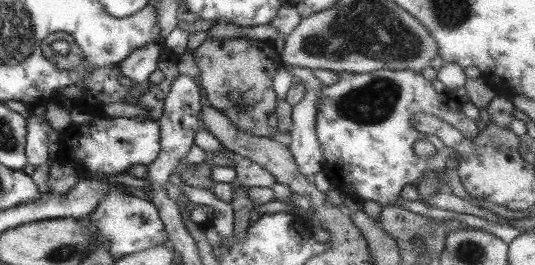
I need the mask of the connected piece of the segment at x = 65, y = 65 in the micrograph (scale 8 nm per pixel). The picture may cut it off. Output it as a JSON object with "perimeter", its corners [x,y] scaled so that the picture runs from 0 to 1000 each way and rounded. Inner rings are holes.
{"perimeter":[[[97,121],[97,128],[90,128],[73,162],[73,189],[82,223],[95,238],[105,268],[138,268],[138,260],[146,260],[157,238],[157,204],[150,196],[150,181],[146,181],[136,140],[123,128],[123,121]],[[105,151],[120,151],[127,166],[127,200],[123,208],[108,211],[97,196],[93,166],[105,158]]]}

